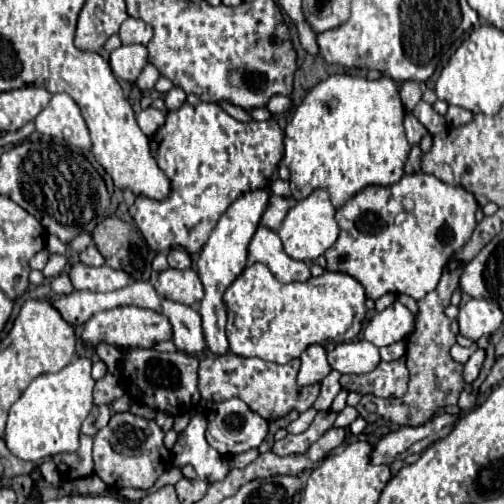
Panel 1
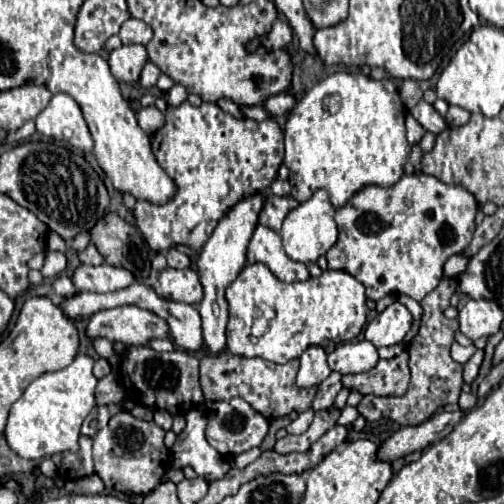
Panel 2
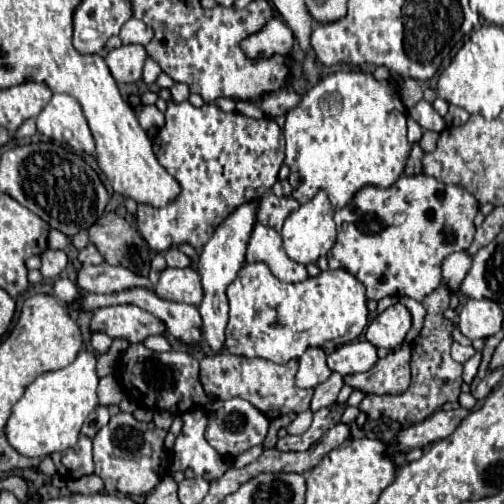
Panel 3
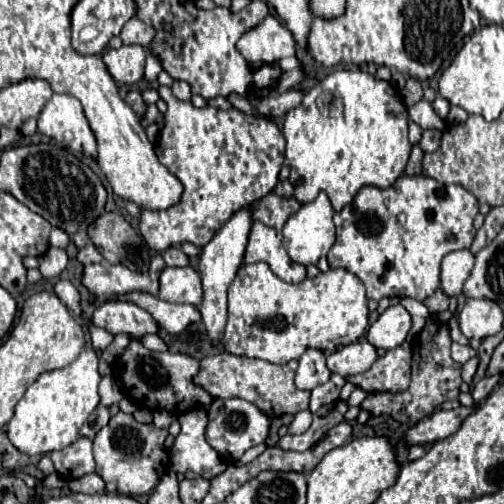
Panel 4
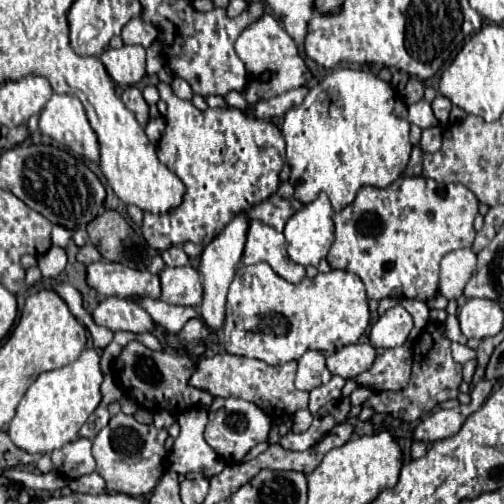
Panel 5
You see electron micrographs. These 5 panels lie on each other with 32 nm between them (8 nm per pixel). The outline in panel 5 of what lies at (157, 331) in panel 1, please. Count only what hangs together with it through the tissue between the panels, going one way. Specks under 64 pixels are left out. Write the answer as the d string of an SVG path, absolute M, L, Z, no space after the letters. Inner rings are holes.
M108 296L104 298L96 310L92 312L96 324L116 330L130 330L130 332L150 332L154 322L148 312L132 298L118 298Z

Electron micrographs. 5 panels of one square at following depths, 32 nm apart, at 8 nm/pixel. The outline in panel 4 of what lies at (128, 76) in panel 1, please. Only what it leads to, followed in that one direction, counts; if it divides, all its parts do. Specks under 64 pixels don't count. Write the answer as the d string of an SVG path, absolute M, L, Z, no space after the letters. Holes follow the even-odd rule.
M122 46L118 50L108 50L102 60L118 84L136 84L144 76L146 48Z

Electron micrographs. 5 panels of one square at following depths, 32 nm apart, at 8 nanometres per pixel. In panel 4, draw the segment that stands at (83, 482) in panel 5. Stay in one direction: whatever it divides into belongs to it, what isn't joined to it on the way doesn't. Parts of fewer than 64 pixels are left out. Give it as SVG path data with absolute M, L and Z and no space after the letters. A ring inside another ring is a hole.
M88 474L78 480L70 482L72 492L82 492L82 494L102 494L104 492L104 480L98 474Z

